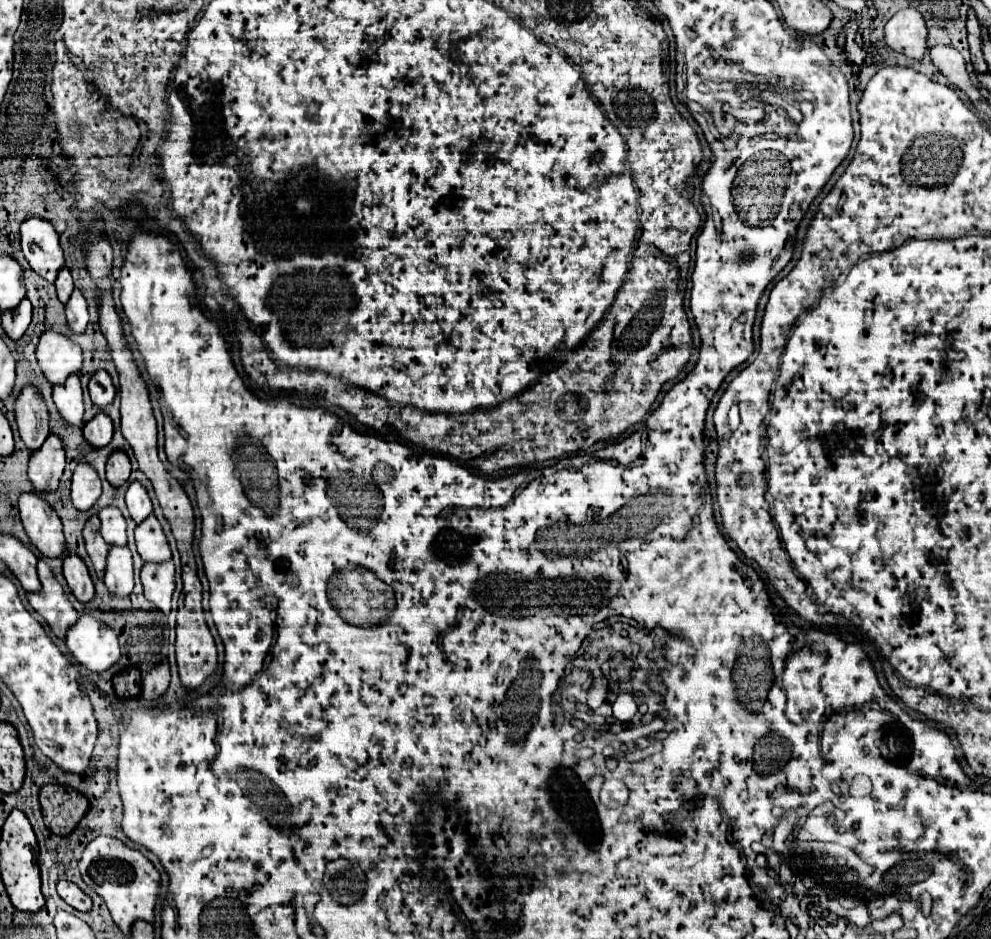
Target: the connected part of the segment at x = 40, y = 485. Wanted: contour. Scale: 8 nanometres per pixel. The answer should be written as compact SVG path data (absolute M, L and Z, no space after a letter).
M49 435L39 451L29 459L29 479L37 495L53 493L59 487L59 479L65 469L65 451L61 439Z

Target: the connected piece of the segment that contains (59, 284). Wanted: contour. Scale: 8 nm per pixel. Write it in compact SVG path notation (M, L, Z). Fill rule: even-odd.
M63 267L57 275L57 281L55 281L55 287L57 287L57 297L61 303L67 303L67 299L71 297L73 293L73 281L71 281L71 273L67 267Z

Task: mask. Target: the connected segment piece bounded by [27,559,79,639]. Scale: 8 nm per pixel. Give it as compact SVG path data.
M43 559L37 565L37 573L39 573L39 579L41 579L43 587L41 587L41 591L29 593L27 599L29 599L31 607L47 621L51 631L59 639L65 639L65 633L77 623L79 615L73 609L73 605L67 601L67 597L63 593L63 587L53 577L51 569L45 565Z

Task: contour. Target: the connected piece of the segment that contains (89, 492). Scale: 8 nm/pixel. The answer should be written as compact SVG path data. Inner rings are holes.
M77 465L71 483L71 499L77 511L89 511L101 497L101 481L93 467Z

